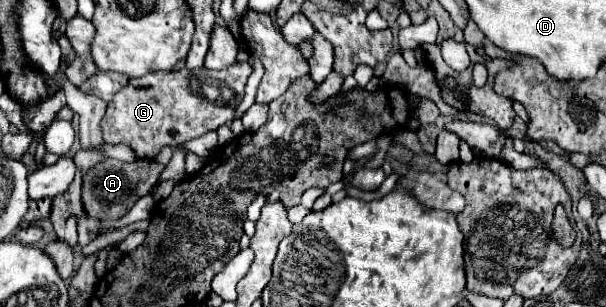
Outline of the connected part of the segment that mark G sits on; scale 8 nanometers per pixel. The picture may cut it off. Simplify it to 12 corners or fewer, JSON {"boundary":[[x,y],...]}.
{"boundary":[[249,63],[129,79],[101,121],[153,159],[233,121]]}

